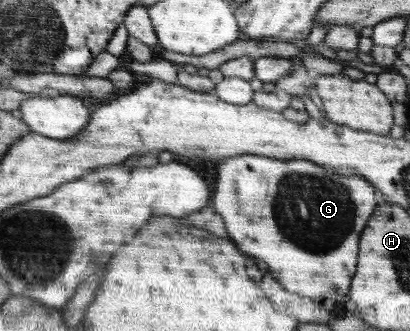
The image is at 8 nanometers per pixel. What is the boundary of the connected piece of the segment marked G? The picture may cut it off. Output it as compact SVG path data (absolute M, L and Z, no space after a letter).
M234 156L220 162L211 205L224 218L228 238L242 246L242 252L266 262L270 276L289 293L314 299L324 309L350 305L349 290L358 262L358 241L374 208L376 187L356 174L340 173L302 157Z

